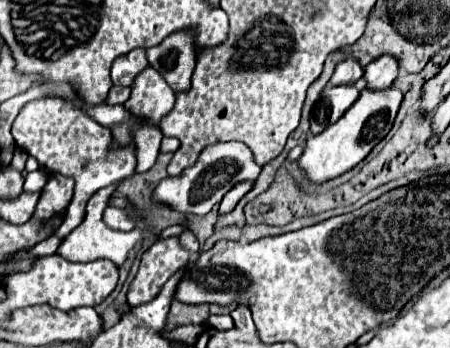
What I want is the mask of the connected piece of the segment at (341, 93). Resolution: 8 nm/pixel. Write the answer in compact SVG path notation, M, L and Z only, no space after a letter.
M355 85L325 87L311 109L311 133L319 135L325 127L333 125L357 101L357 97L359 89Z

